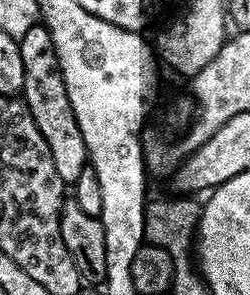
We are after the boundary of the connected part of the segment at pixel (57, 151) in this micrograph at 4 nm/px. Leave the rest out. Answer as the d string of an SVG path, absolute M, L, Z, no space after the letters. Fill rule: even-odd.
M40 23L32 25L27 35L19 38L19 42L23 55L25 106L29 108L31 119L35 119L35 127L39 127L39 135L47 139L47 151L51 151L51 159L55 162L55 171L59 171L59 179L63 179L66 186L72 187L87 167L87 158L83 135L79 132L79 123L75 123L75 111L71 111L71 99L67 99L67 87L59 71L55 43L51 43L51 35Z

